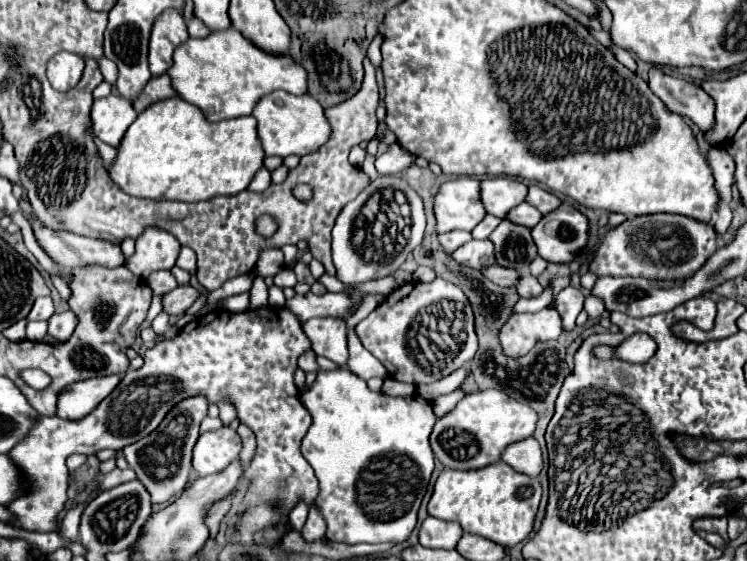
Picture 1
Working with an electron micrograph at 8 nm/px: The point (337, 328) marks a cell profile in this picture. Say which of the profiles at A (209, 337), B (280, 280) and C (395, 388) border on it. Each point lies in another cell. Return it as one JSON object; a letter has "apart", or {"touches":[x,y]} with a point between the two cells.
{"A":{"touches":[307,336]},"B":"apart","C":"apart"}

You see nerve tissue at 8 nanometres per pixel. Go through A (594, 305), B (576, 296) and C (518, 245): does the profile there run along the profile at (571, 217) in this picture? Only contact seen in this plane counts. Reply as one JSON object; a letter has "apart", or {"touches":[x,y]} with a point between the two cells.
{"A":"apart","B":"apart","C":{"touches":[534,241]}}

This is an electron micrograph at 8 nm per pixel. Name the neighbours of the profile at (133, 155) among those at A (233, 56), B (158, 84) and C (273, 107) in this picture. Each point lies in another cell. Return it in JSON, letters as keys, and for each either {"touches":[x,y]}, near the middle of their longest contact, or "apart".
{"A":{"touches":[203,112]},"B":{"touches":[155,102]},"C":{"touches":[258,134]}}

